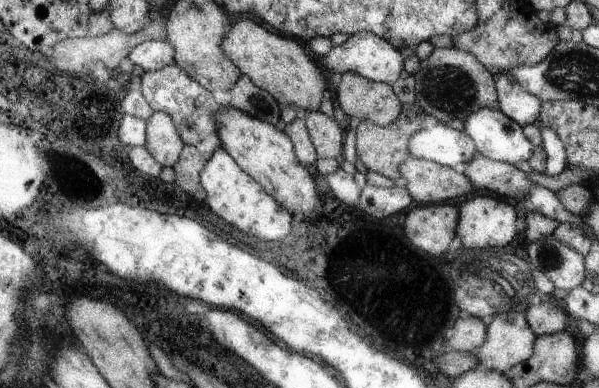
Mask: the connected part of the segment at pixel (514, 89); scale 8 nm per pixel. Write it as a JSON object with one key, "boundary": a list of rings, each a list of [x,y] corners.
{"boundary":[[[499,73],[495,79],[495,89],[498,91],[499,110],[508,118],[521,127],[537,122],[543,103],[537,96],[506,73]]]}

